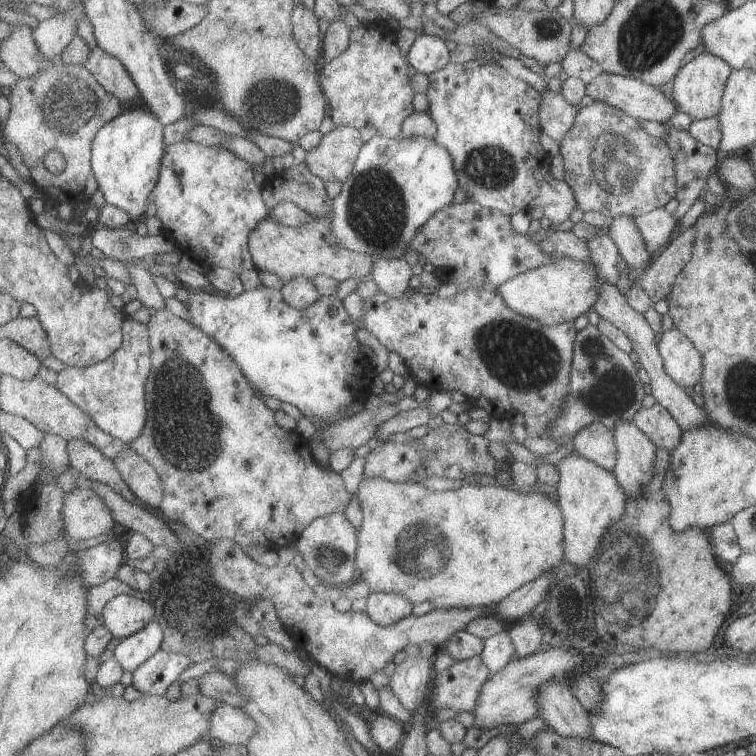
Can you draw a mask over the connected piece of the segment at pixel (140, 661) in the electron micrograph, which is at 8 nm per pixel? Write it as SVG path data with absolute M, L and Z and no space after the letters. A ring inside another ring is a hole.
M157 619L144 630L126 638L115 649L115 657L127 672L134 673L150 661L165 645L165 627Z

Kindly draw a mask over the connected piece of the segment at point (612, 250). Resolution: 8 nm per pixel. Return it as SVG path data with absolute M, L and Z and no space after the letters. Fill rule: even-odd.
M598 234L592 240L586 240L591 262L605 284L616 285L618 277L619 250L609 234Z

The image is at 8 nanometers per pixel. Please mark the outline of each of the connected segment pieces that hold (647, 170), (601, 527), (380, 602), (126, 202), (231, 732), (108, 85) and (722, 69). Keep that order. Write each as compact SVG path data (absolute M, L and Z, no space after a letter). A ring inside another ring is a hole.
M599 101L580 108L574 126L559 145L564 159L564 181L574 192L577 207L583 212L597 211L612 219L614 216L632 216L636 220L675 198L675 162L666 141L646 134L638 119L631 118L618 108Z
M572 449L556 464L560 481L558 484L558 506L564 518L563 538L565 560L573 567L588 567L594 558L602 538L625 514L627 496L610 470L602 468L576 454Z
M374 591L368 600L366 611L381 626L392 626L414 615L414 602L400 592Z
M147 106L127 108L108 122L94 140L93 168L106 202L127 211L131 221L140 222L146 215L152 194L160 184L168 145L164 122Z
M218 702L218 710L212 716L211 739L218 738L230 745L248 745L256 732L258 722L246 710L229 703Z
M99 45L92 50L92 56L86 66L98 78L109 92L118 96L123 102L134 102L142 98L141 89L136 80L120 58L106 52Z
M703 53L695 56L686 66L678 72L674 79L672 101L679 111L688 114L694 119L708 119L718 115L722 103L724 86L732 74L732 68L722 58L717 58L711 53Z

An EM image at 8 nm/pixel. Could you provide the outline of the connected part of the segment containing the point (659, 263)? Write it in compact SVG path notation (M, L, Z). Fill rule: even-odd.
M693 227L676 233L669 245L652 259L644 273L632 276L633 283L650 296L653 304L668 299L674 280L691 260L695 236Z

